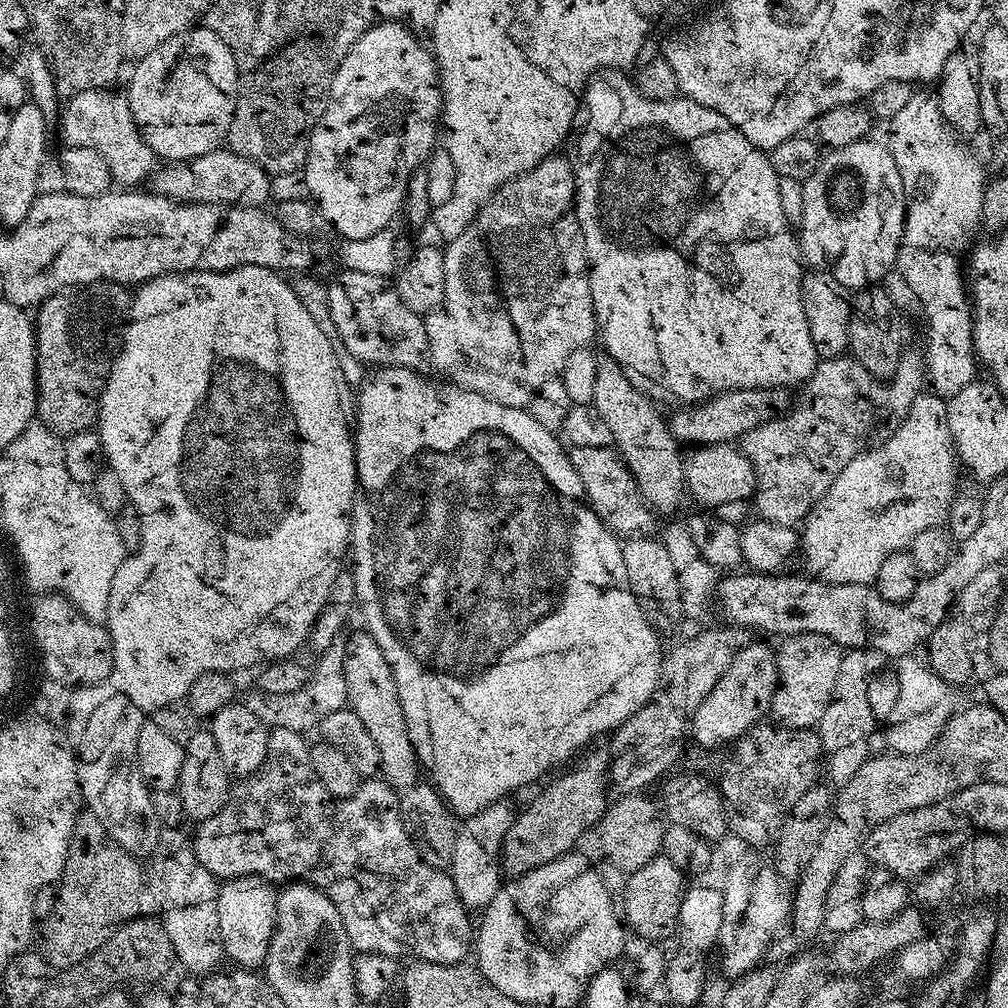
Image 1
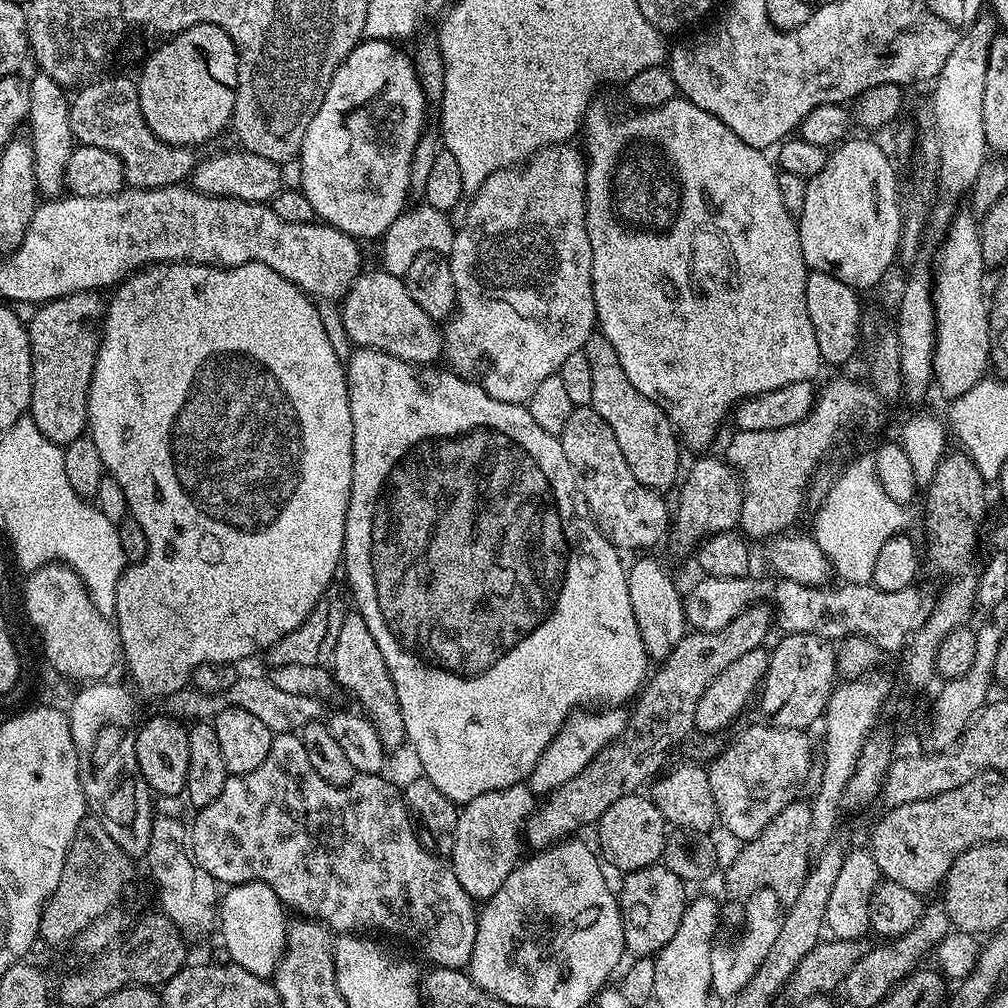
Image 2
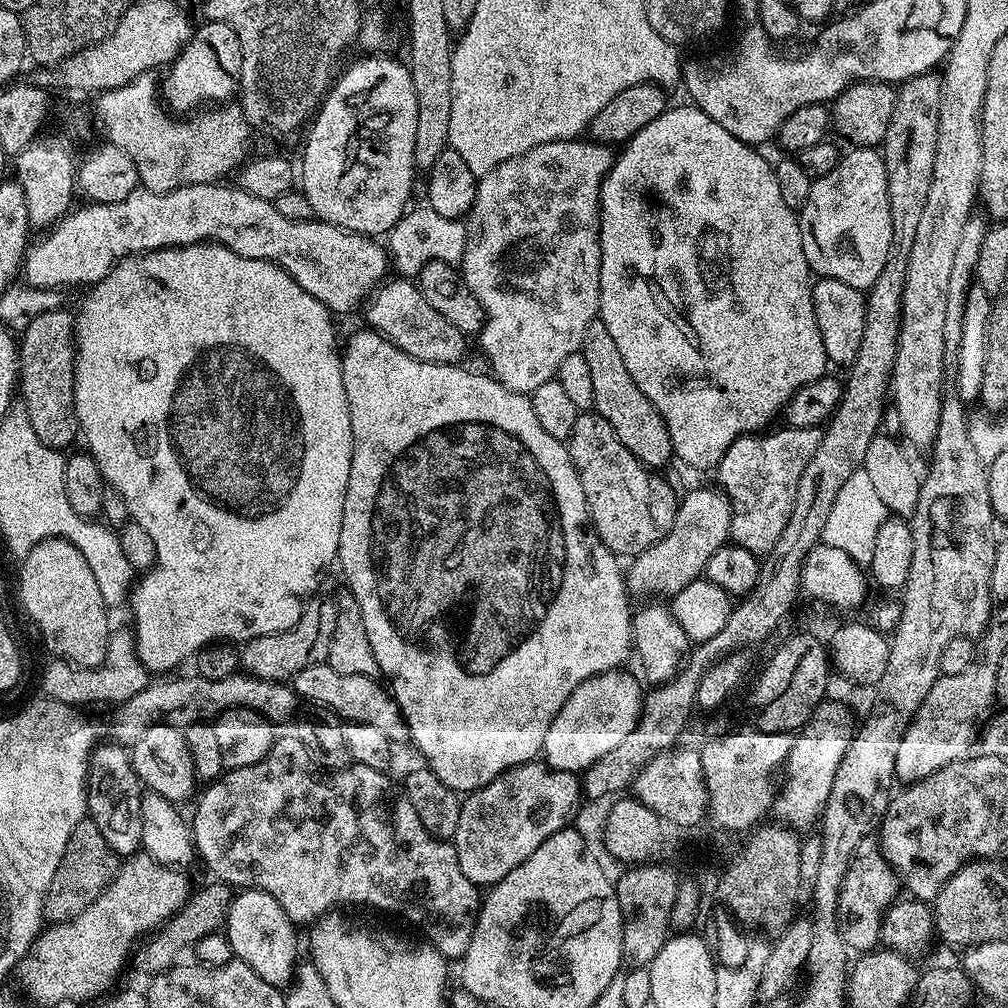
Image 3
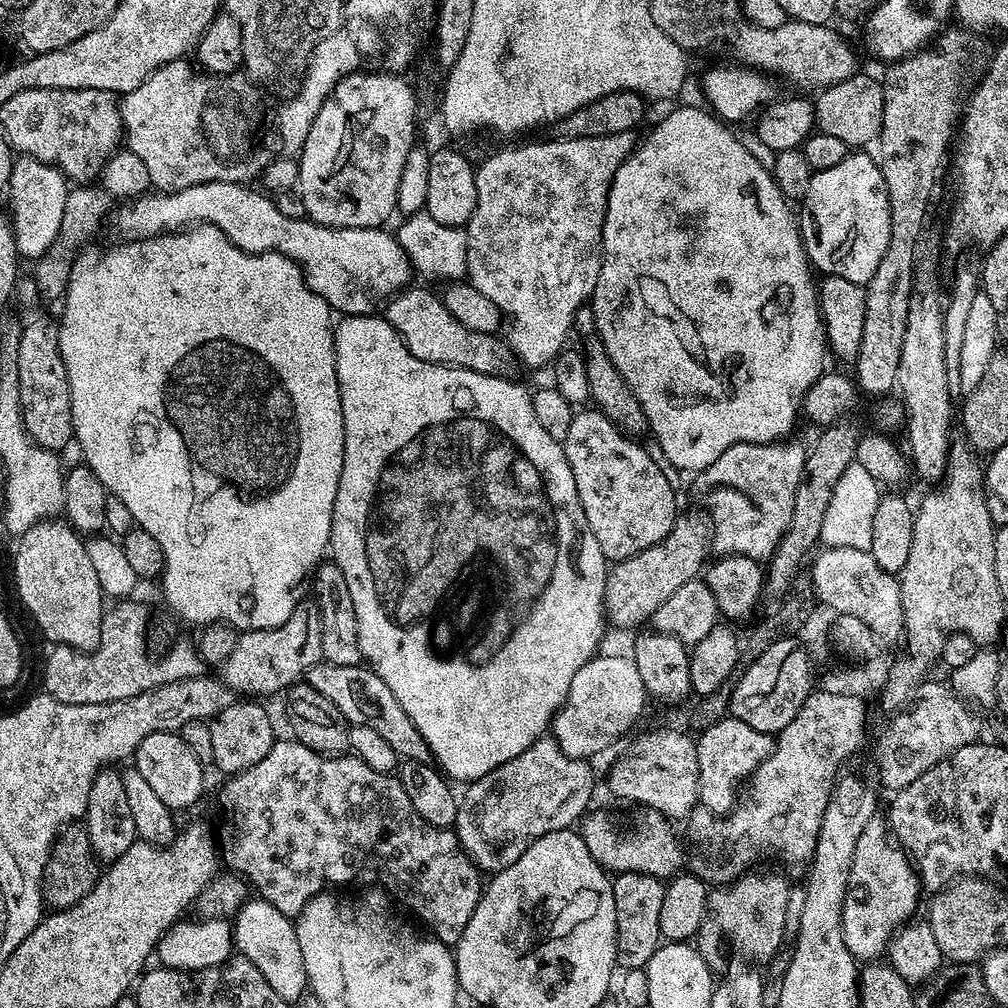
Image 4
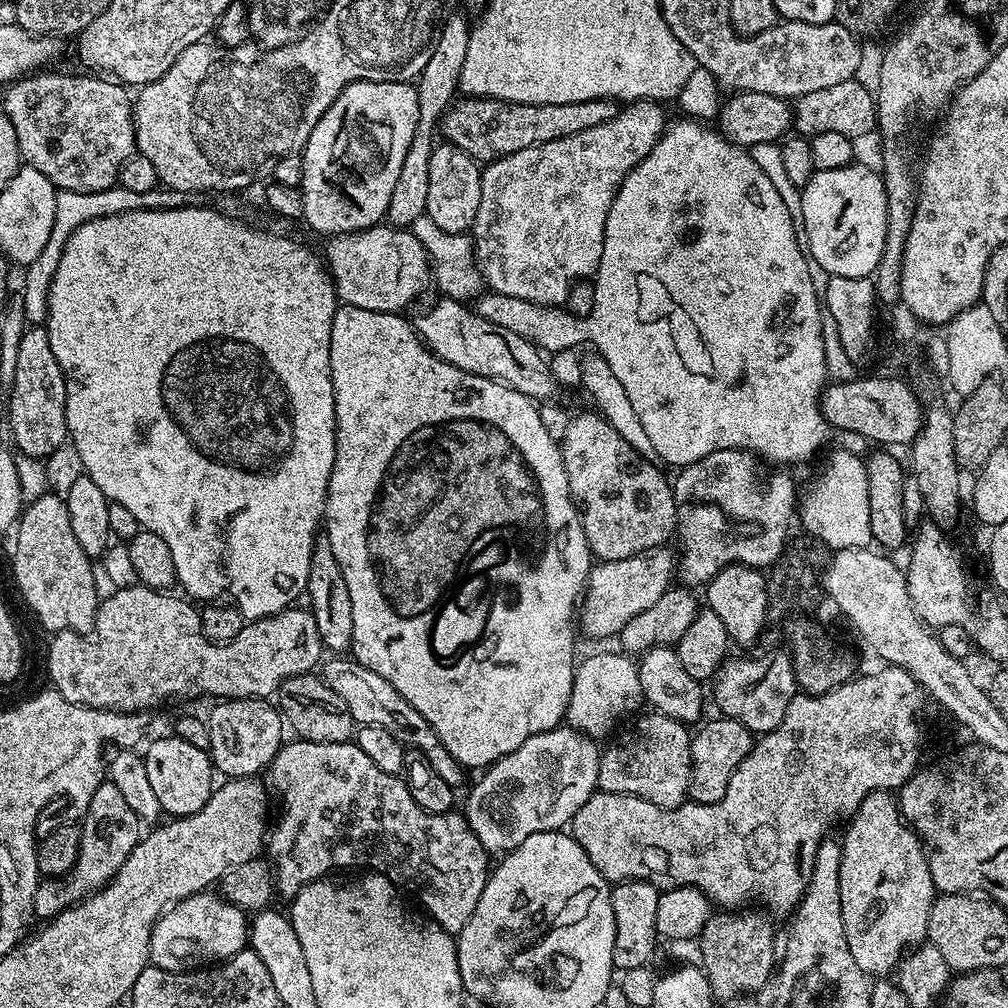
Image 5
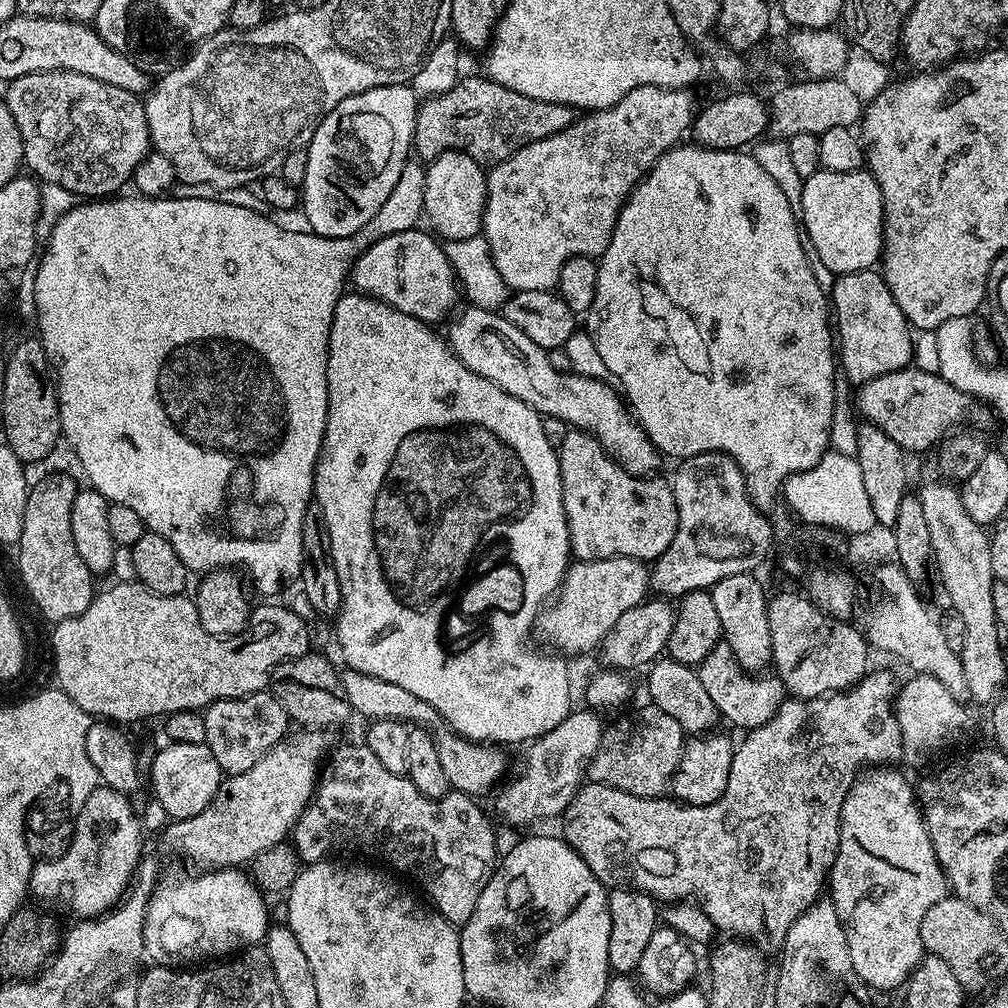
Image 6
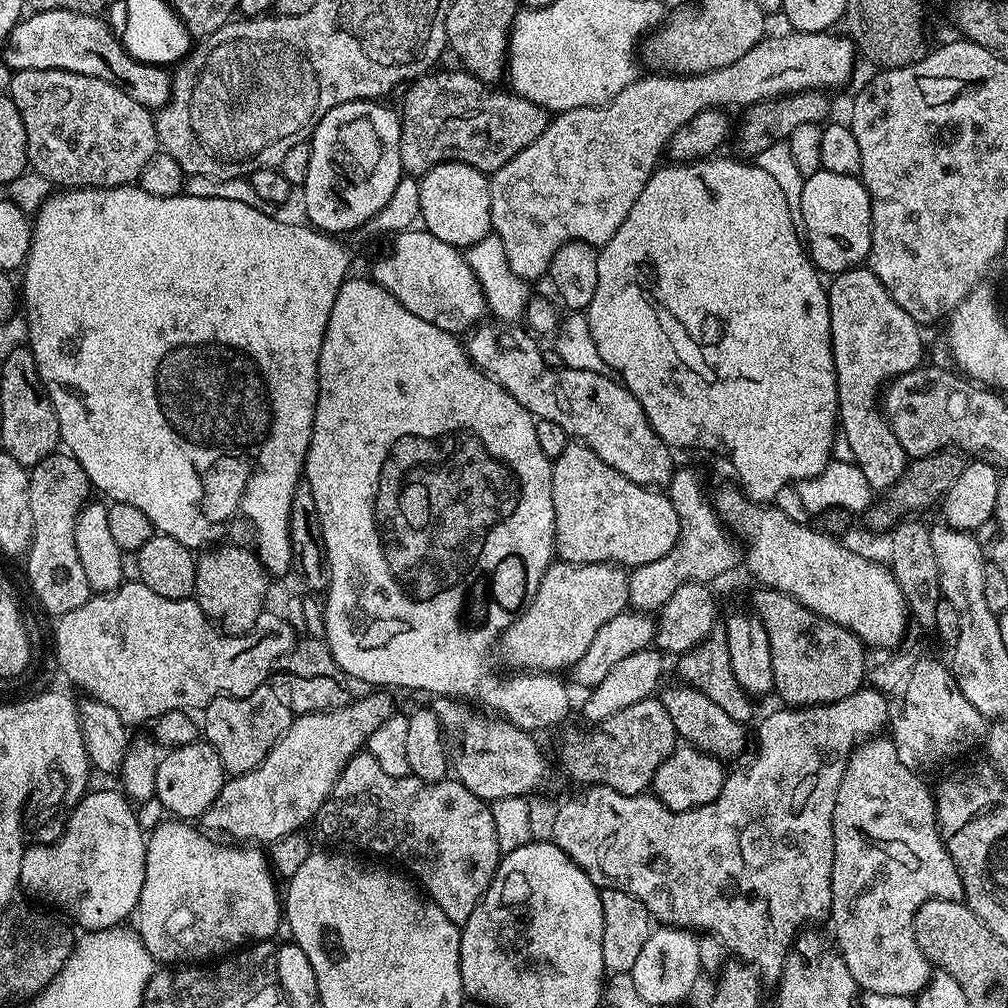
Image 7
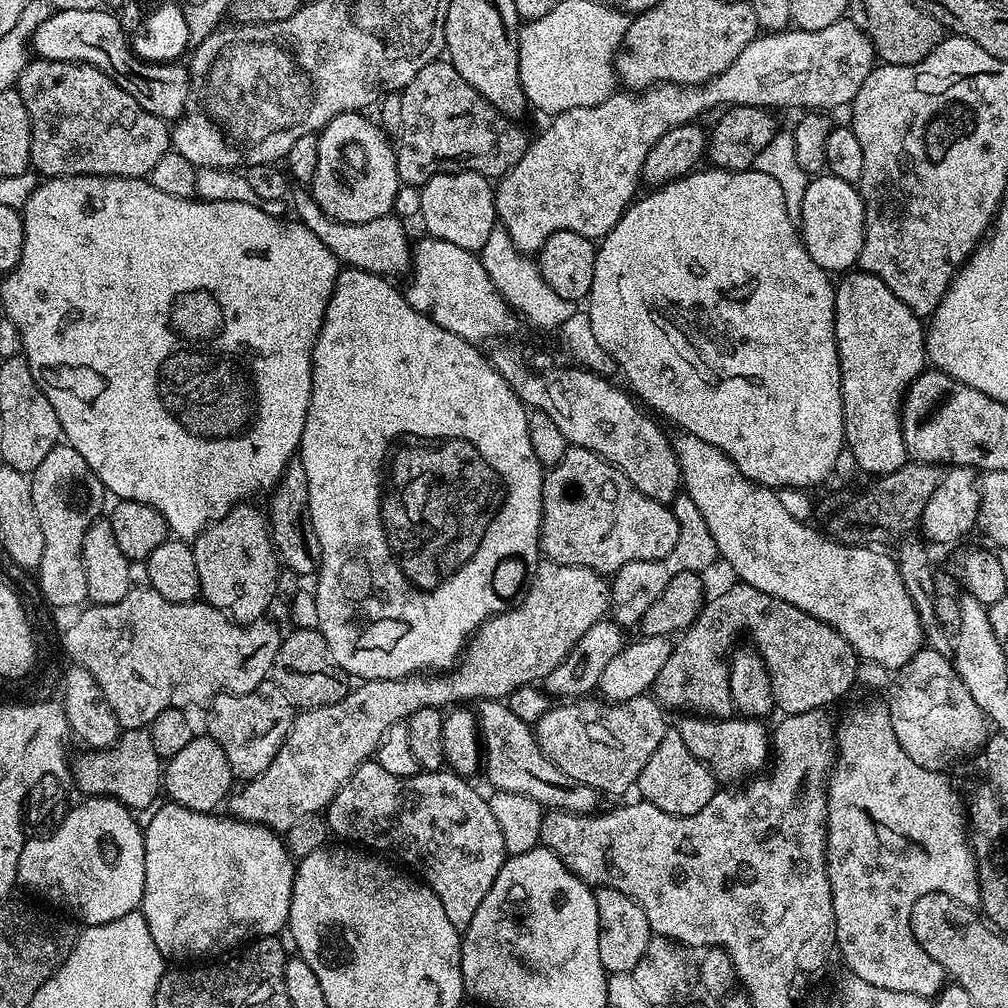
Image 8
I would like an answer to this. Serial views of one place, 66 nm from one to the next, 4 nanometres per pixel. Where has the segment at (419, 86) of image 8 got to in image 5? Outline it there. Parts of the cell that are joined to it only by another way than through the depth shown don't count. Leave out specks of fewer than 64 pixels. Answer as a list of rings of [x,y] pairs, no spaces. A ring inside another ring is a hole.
[[[464,98],[453,103],[442,119],[442,136],[447,143],[458,146],[477,162],[491,162],[506,154],[526,150],[535,144],[570,138],[582,130],[610,122],[618,111],[615,100],[587,100],[561,104],[511,104],[505,100]]]

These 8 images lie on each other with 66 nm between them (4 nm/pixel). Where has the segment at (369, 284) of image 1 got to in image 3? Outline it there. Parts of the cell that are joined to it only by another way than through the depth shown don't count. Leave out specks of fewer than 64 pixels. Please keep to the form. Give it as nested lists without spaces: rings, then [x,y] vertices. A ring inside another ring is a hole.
[[[388,278],[368,297],[367,327],[384,336],[398,350],[410,354],[410,358],[431,364],[455,364],[463,361],[465,333],[458,331],[426,298],[422,298],[419,288],[408,278]]]

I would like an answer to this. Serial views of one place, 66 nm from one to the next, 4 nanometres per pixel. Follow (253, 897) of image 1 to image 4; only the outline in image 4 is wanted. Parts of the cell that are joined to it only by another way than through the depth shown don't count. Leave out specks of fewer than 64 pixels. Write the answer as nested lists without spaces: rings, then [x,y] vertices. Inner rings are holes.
[[[249,899],[248,903],[243,904],[234,917],[234,948],[239,955],[245,956],[247,960],[254,962],[254,966],[258,966],[262,978],[266,978],[266,982],[270,982],[274,994],[278,994],[278,998],[282,998],[282,1002],[286,1002],[289,1006],[296,1006],[305,999],[306,993],[309,991],[306,961],[302,958],[302,950],[298,947],[298,934],[293,917],[282,914],[282,910],[270,906],[268,900]]]

